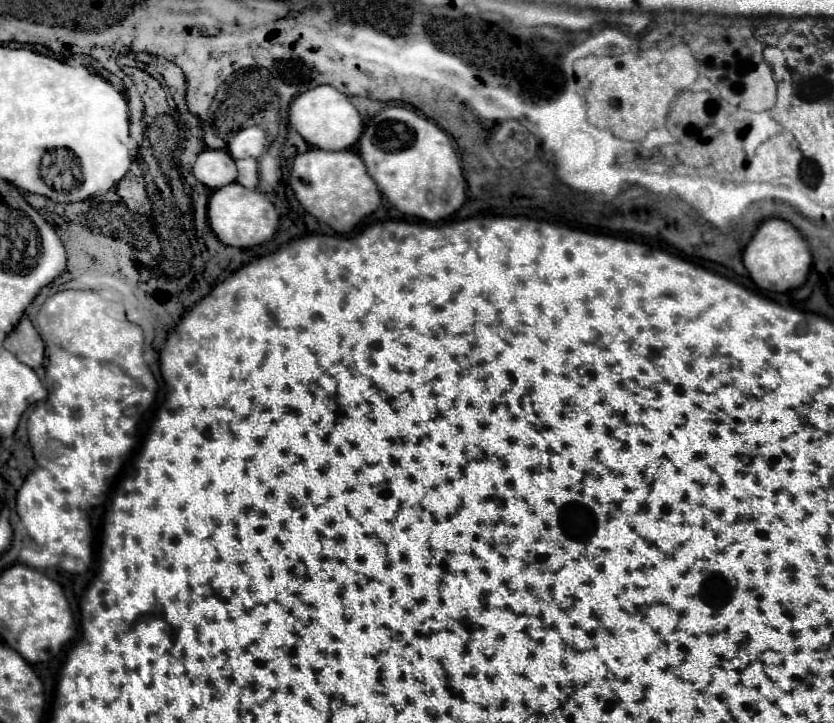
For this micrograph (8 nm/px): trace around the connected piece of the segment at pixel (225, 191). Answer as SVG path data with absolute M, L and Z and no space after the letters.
M237 182L227 184L212 192L207 216L209 216L209 226L215 232L215 236L223 244L235 246L235 248L259 246L259 244L267 242L279 226L279 216L277 216L275 206L271 204L271 200L263 192L247 190L245 186L241 186Z

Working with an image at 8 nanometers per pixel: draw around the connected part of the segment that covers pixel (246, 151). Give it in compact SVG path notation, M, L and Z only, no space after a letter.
M257 126L247 128L245 132L239 132L237 136L233 136L227 144L229 154L237 160L237 158L259 158L261 152L265 150L265 132Z

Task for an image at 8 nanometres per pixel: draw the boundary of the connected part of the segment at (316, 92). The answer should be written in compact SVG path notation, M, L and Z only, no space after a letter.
M327 84L307 90L291 102L289 124L305 138L307 144L323 150L347 150L359 140L363 132L363 122L357 108L349 102L345 94Z

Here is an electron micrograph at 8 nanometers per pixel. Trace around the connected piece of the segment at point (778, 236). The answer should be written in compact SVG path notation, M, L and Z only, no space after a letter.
M769 218L759 226L755 236L747 244L743 252L743 264L749 270L751 280L761 290L787 292L799 288L807 280L811 268L811 250L807 240L799 234L797 228L793 228L789 222L781 218Z

